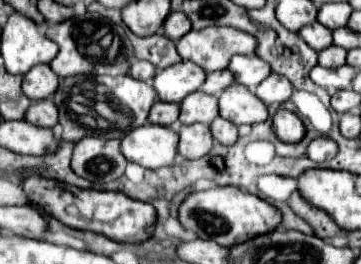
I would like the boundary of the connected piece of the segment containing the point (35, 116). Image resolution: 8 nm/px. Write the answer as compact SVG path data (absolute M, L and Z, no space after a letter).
M51 98L47 100L37 100L29 106L25 120L33 126L41 126L41 128L51 128L57 124L57 108L53 104Z

